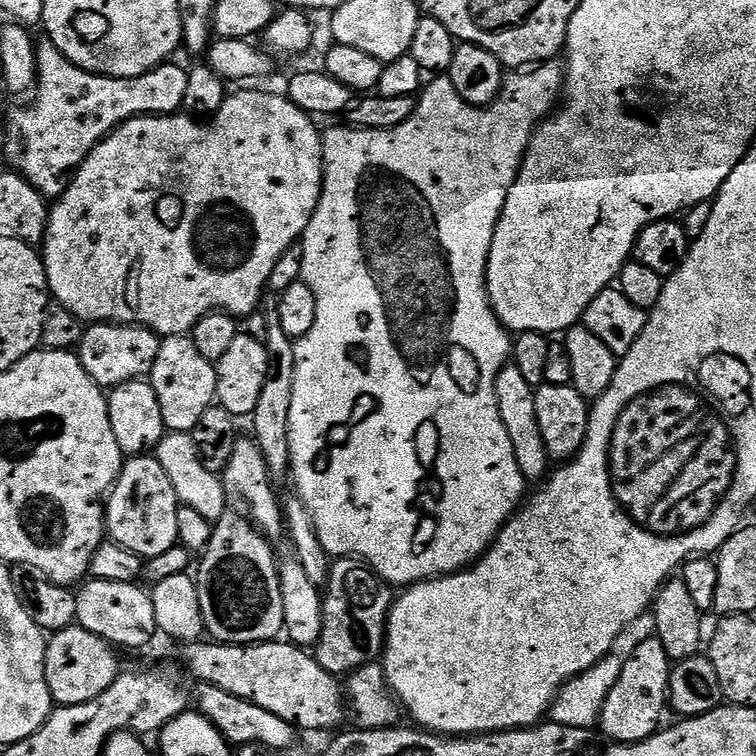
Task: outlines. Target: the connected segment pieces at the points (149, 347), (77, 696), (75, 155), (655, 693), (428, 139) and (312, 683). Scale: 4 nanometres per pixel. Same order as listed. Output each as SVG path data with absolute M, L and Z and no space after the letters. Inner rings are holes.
M88 324L82 334L82 342L78 349L78 355L86 374L94 378L94 382L105 390L116 388L131 380L138 380L147 377L154 366L154 358L158 358L161 337L148 328L140 328L136 324Z
M73 626L55 633L44 649L44 673L53 701L60 706L78 706L90 702L90 698L98 698L98 694L102 694L122 671L116 655L118 652L113 645L85 628Z
M41 43L36 50L36 86L31 97L32 104L16 108L6 116L8 129L2 148L8 159L7 167L26 178L30 186L34 186L34 190L41 192L44 197L58 198L68 189L73 172L92 153L94 146L105 140L119 124L136 116L171 116L183 109L188 68L176 63L165 62L134 78L95 76L93 72L82 70L73 60L66 58L66 54L62 54L62 50L52 43Z
M649 638L649 640L644 640L636 649L633 650L629 656L626 656L624 660L624 665L622 666L622 674L618 674L618 682L614 682L614 690L610 690L610 694L606 698L606 702L602 706L600 711L600 718L598 721L598 728L601 733L609 740L615 740L618 744L637 744L642 742L646 738L650 738L658 729L661 727L662 721L660 719L664 716L664 708L666 712L666 705L668 704L668 674L670 671L670 661L666 650L662 650L662 642L655 638Z
M559 59L545 60L543 64L533 67L531 70L513 71L505 79L504 85L500 88L500 95L497 96L495 102L486 104L482 108L467 104L458 94L458 90L454 90L454 86L446 78L432 78L427 81L426 87L419 93L414 114L410 114L410 118L406 118L406 122L402 122L402 126L394 126L390 130L366 130L365 128L343 126L344 128L332 128L329 132L323 133L324 185L318 206L310 218L310 226L304 231L302 237L304 250L302 282L306 286L310 286L310 290L314 290L318 314L314 314L314 326L310 326L310 330L306 330L306 334L294 343L294 398L290 401L290 458L292 459L290 478L294 484L296 482L295 493L308 508L309 514L313 516L314 528L318 530L318 539L321 540L322 546L327 550L329 556L333 558L359 558L389 585L411 586L420 584L423 580L435 580L441 576L450 576L454 572L475 564L487 552L488 547L496 541L496 535L504 529L506 521L516 513L517 508L525 499L526 481L522 470L518 470L518 458L514 458L514 446L510 443L510 434L506 434L506 426L502 426L502 414L498 410L498 398L496 397L498 374L509 363L514 340L508 329L500 323L488 297L488 255L490 254L490 246L494 242L494 230L498 226L498 218L506 206L510 186L514 186L516 175L520 173L528 144L532 141L537 127L543 124L552 115L557 105L561 103L565 75L565 65Z
M192 642L187 645L184 660L188 663L187 671L200 679L201 685L209 684L218 690L226 690L226 694L234 694L238 698L246 698L246 702L254 702L262 706L262 710L270 710L270 714L278 714L286 722L295 724L297 729L309 728L312 732L320 732L323 728L339 729L340 723L346 720L346 692L341 681L333 676L317 662L315 655L305 649L297 648L291 642L269 642L267 644L222 644L219 642Z

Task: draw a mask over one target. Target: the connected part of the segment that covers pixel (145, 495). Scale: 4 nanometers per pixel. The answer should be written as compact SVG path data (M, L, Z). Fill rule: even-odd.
M145 454L125 459L120 477L106 497L106 532L115 544L126 546L141 558L166 553L178 544L178 510L181 505L155 455Z

